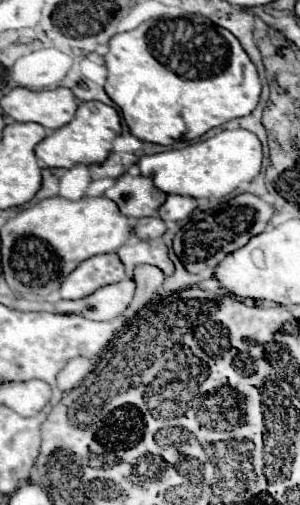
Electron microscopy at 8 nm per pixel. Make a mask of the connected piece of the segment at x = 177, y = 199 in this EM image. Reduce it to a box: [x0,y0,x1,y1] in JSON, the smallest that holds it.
[158,194,196,222]

